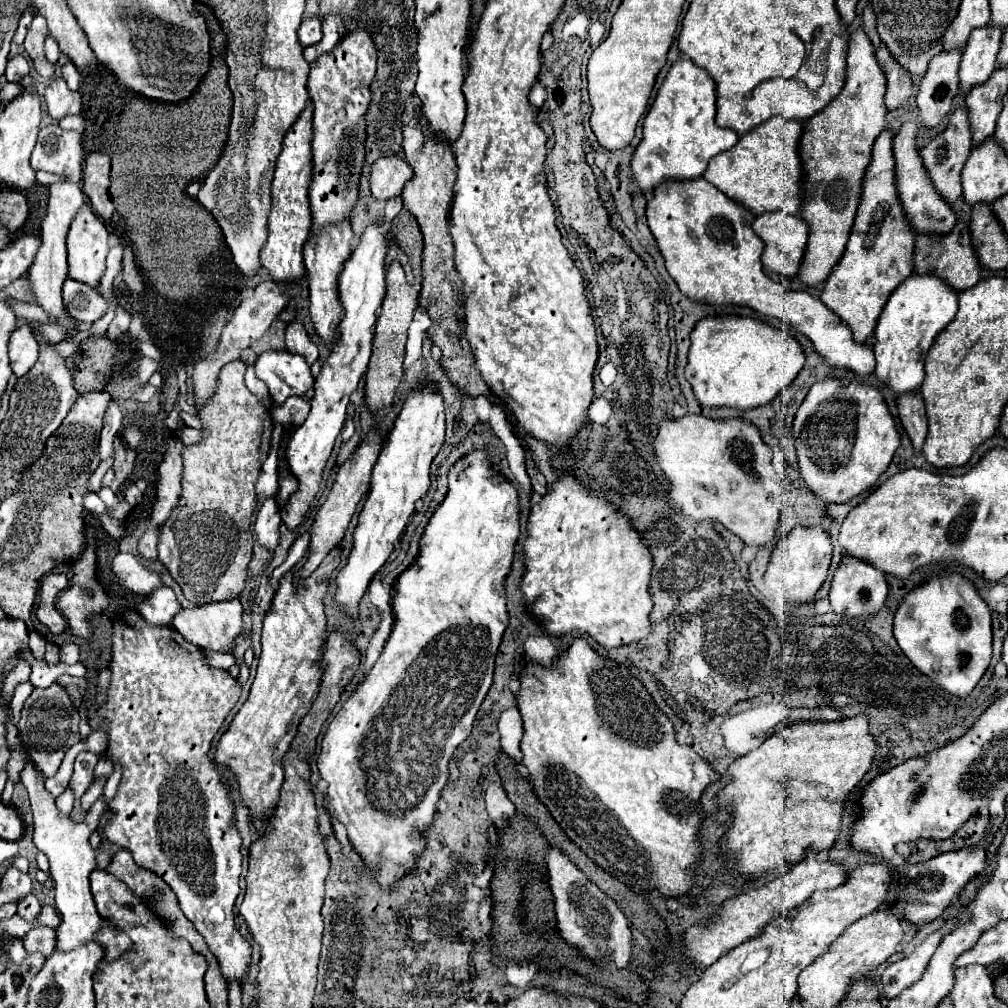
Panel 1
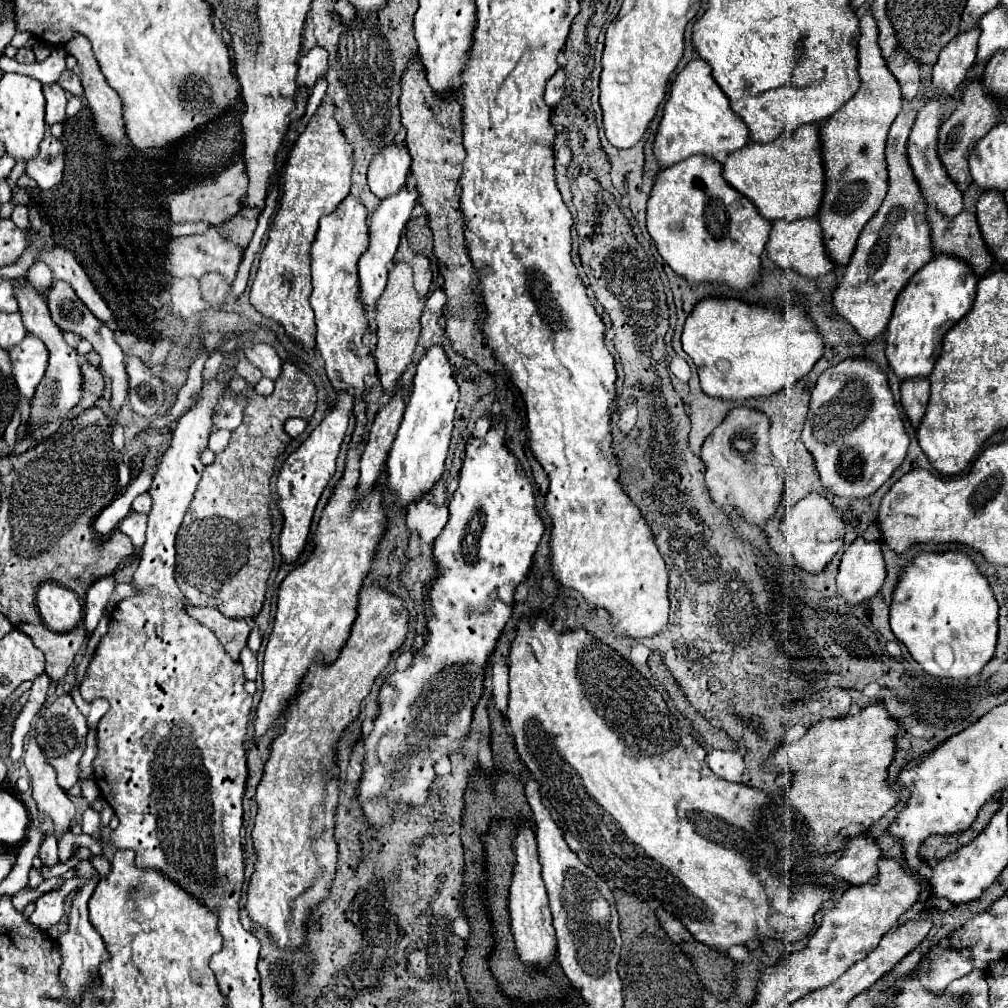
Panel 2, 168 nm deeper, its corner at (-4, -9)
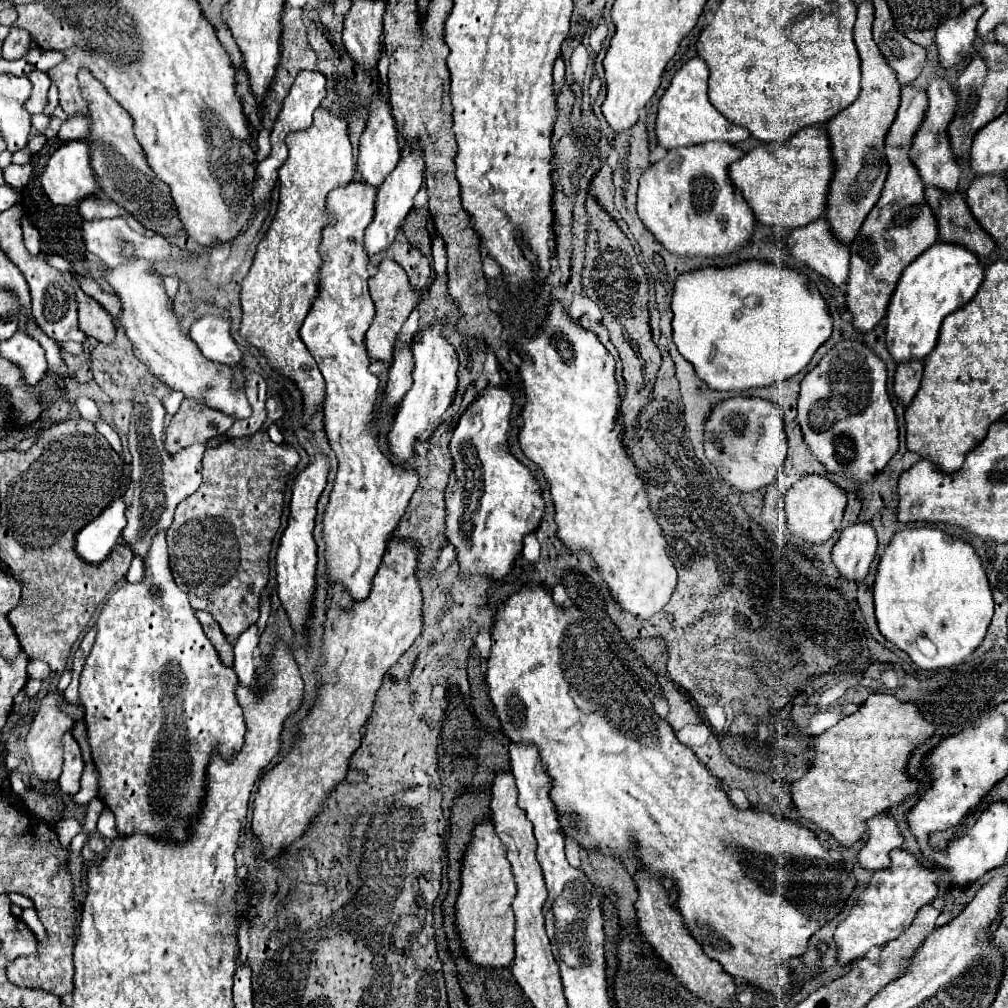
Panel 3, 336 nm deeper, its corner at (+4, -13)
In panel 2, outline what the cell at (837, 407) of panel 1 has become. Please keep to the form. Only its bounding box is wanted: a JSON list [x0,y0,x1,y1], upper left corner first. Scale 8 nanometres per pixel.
[802,358,908,498]

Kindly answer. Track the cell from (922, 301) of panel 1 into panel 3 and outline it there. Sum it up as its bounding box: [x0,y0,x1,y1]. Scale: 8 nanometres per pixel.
[886,242,984,364]

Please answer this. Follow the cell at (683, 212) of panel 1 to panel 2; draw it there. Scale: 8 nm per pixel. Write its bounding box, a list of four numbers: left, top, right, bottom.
[646,154,772,290]

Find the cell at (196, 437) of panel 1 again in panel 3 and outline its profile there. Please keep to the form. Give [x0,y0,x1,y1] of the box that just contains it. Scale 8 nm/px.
[122,394,206,558]

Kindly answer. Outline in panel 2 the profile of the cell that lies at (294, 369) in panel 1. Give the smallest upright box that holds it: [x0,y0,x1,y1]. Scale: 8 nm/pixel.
[240,342,282,380]

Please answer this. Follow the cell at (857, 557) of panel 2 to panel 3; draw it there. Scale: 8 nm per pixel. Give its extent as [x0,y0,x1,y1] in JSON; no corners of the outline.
[832,524,876,580]

